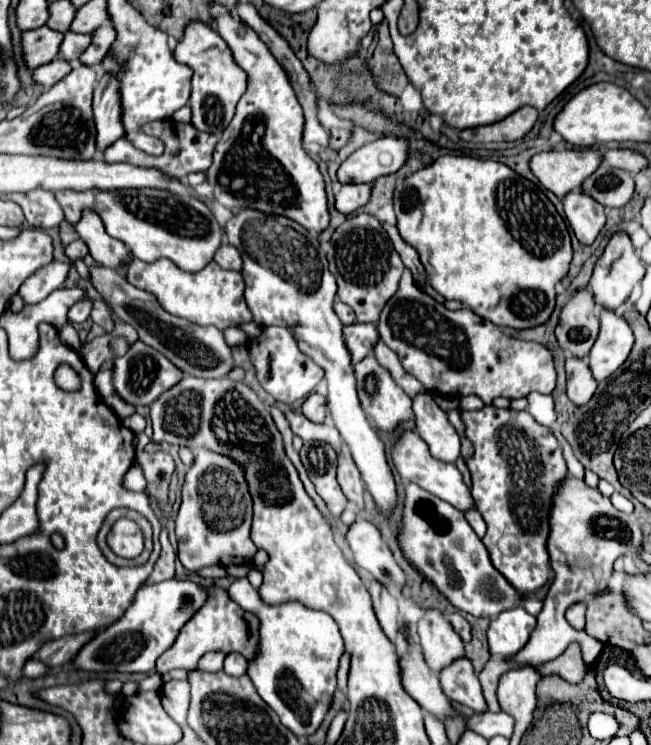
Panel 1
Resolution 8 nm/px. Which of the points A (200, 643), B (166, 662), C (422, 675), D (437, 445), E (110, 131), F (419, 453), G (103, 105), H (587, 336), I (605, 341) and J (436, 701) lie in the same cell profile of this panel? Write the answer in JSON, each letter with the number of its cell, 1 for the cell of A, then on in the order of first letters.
{"A":1,"B":1,"C":2,"D":3,"E":4,"F":5,"G":4,"H":6,"I":7,"J":2}

